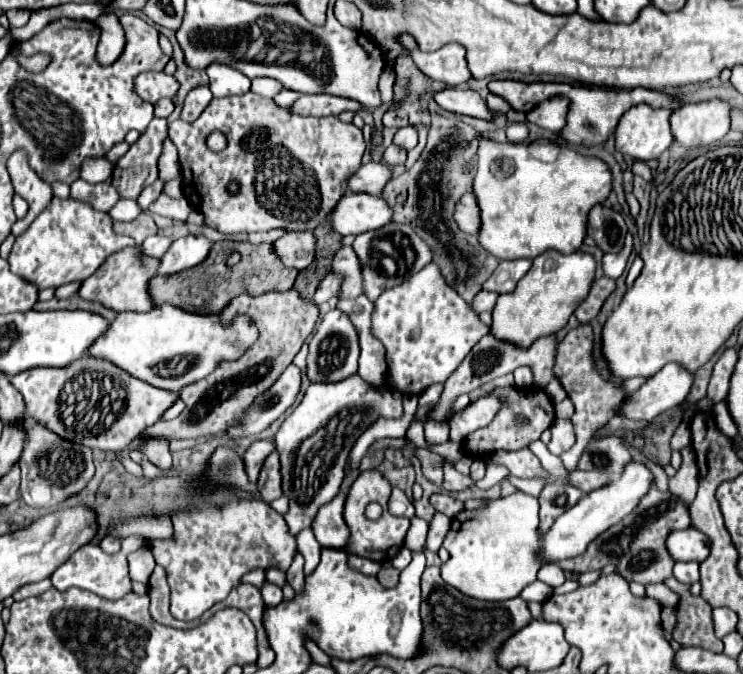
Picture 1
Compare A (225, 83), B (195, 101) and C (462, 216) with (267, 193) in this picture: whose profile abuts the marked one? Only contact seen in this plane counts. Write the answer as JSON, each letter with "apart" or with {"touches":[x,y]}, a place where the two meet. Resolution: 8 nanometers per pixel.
{"A":{"touches":[231,95]},"B":{"touches":[199,114]},"C":"apart"}

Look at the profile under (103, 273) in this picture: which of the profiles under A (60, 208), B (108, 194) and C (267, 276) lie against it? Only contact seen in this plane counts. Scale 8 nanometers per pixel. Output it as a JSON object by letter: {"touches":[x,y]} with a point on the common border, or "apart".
{"A":{"touches":[105,260]},"B":"apart","C":{"touches":[149,290]}}

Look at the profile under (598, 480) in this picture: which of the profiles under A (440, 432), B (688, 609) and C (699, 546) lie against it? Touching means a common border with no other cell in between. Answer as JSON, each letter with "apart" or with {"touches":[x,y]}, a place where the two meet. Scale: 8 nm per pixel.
{"A":"apart","B":"apart","C":"apart"}

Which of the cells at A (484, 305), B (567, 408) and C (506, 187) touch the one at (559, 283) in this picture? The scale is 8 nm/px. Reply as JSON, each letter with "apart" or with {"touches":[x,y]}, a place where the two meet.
{"A":{"touches":[495,303]},"B":"apart","C":{"touches":[556,250]}}

